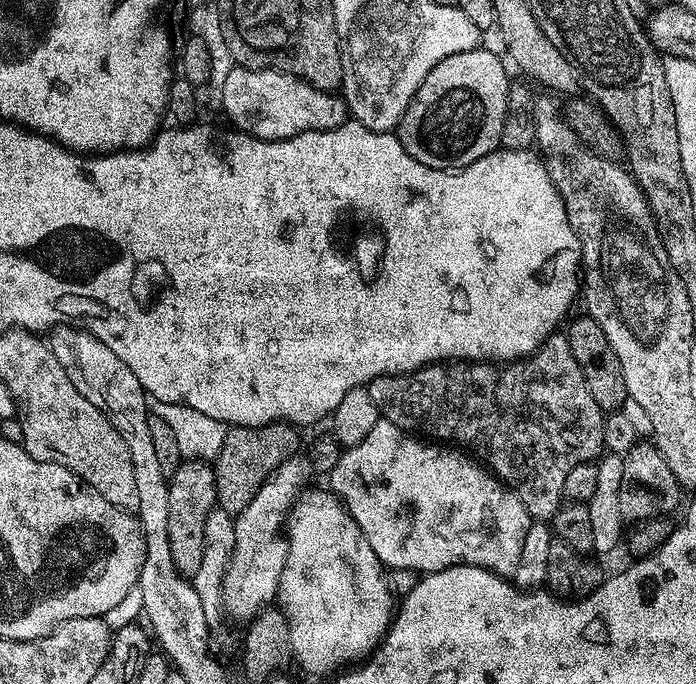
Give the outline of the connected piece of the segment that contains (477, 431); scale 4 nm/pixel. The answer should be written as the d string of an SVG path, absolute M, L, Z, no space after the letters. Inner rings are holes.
M564 334L549 336L531 356L503 366L492 362L441 362L416 372L379 376L366 387L370 398L374 398L374 406L385 421L389 420L387 423L391 427L428 438L435 437L432 435L437 432L441 441L451 442L475 454L518 494L528 515L536 522L551 521L562 506L566 474L570 474L574 466L593 463L605 451L603 428L606 414L598 402L594 402L590 386L586 386L586 378L582 378L582 366L578 366Z

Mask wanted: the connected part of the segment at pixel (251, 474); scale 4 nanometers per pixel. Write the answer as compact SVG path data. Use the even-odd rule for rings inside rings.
M286 423L257 424L255 426L229 427L226 438L222 442L222 450L216 455L216 503L219 508L233 514L239 514L246 506L250 506L250 498L258 494L258 490L282 466L282 462L293 459L297 455L296 447L300 444L300 436L295 427Z

